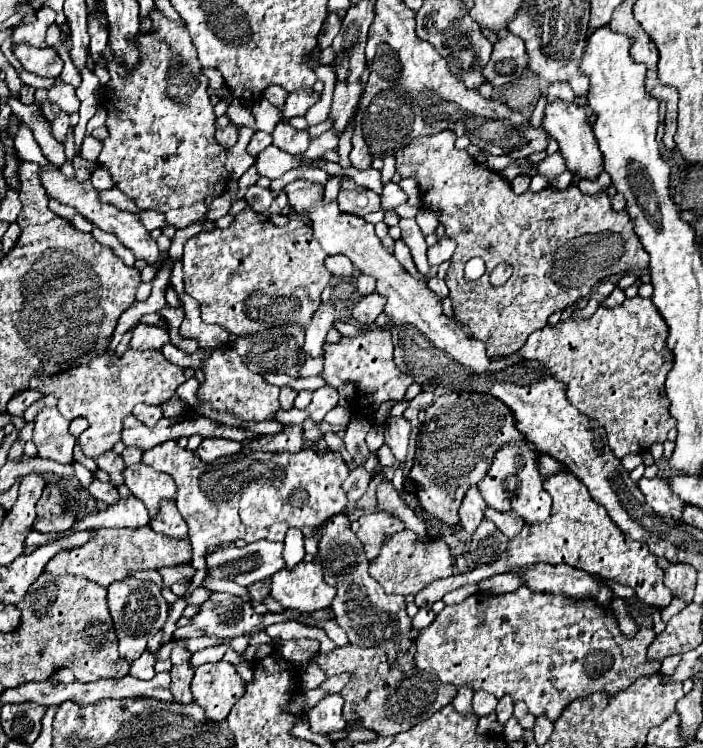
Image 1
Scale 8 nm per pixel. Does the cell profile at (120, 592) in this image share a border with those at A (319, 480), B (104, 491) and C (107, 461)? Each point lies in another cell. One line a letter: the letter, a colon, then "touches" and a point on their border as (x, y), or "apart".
A: touches (166, 618)
B: apart
C: apart

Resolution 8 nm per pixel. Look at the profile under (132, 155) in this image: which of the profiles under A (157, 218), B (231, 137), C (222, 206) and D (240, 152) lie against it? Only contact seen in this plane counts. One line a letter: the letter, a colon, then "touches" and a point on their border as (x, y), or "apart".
A: touches (164, 217)
B: touches (218, 141)
C: touches (211, 203)
D: touches (225, 166)

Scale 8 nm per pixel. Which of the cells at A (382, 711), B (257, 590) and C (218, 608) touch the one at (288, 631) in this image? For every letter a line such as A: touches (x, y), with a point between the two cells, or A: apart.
A: touches (328, 652)
B: apart
C: touches (272, 623)

